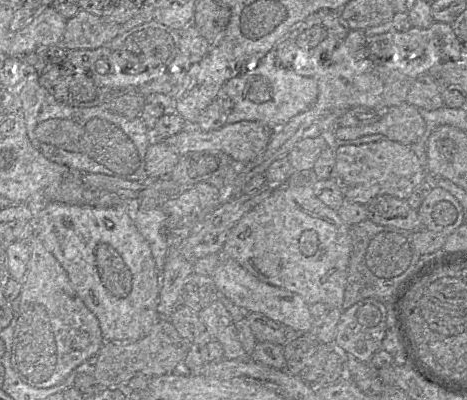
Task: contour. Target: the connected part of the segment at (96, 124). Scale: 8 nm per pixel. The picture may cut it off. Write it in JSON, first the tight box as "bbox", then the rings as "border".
{"bbox":[16,73,153,182],"border":[[[29,73],[16,90],[19,111],[22,112],[26,131],[31,144],[49,161],[66,166],[70,171],[102,174],[126,181],[149,182],[145,156],[153,142],[153,132],[145,126],[140,118],[129,119],[105,106],[75,108],[59,103],[39,83],[38,73]]]}

